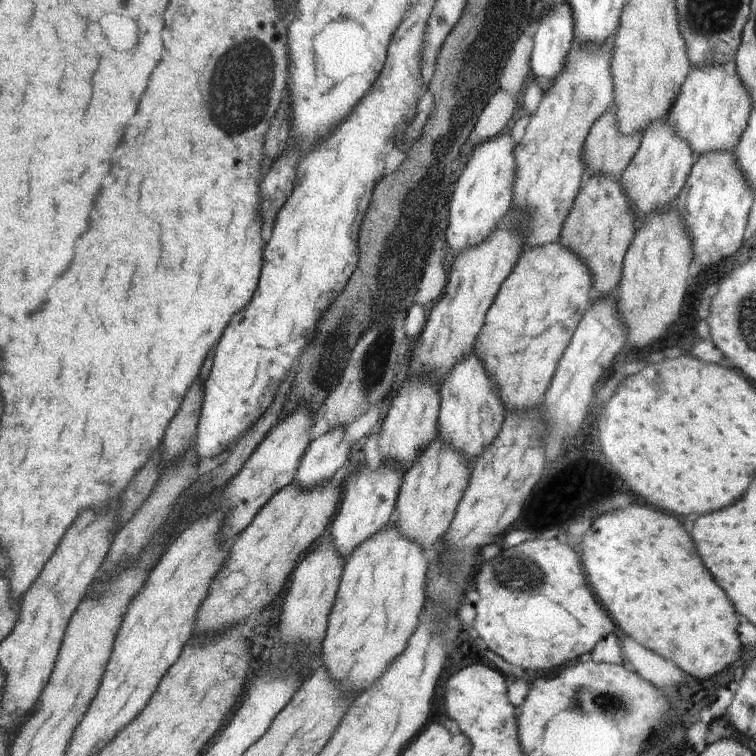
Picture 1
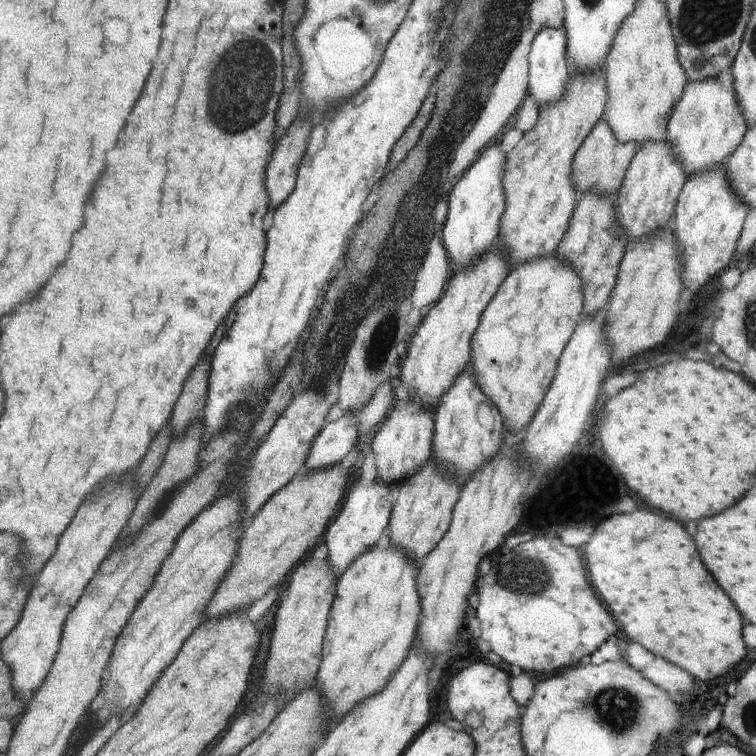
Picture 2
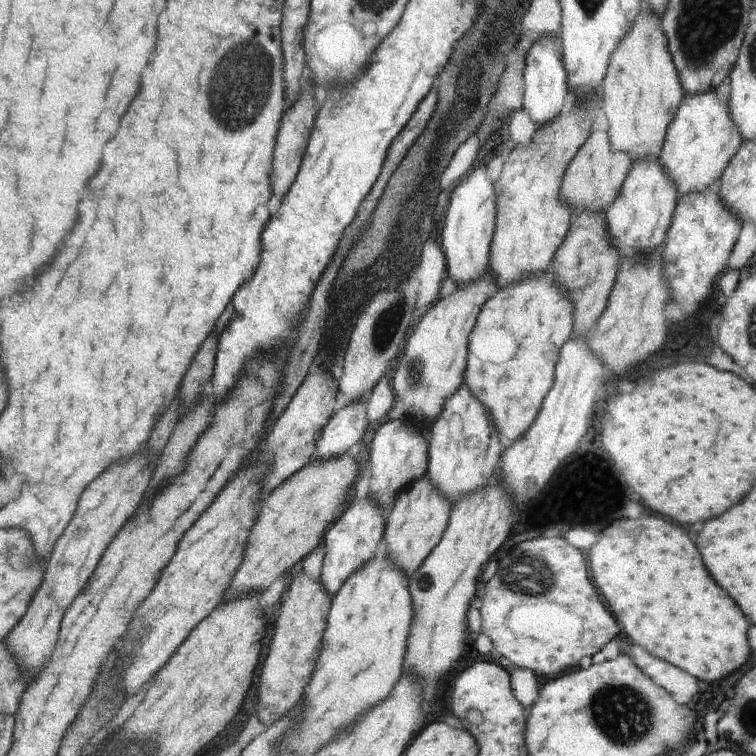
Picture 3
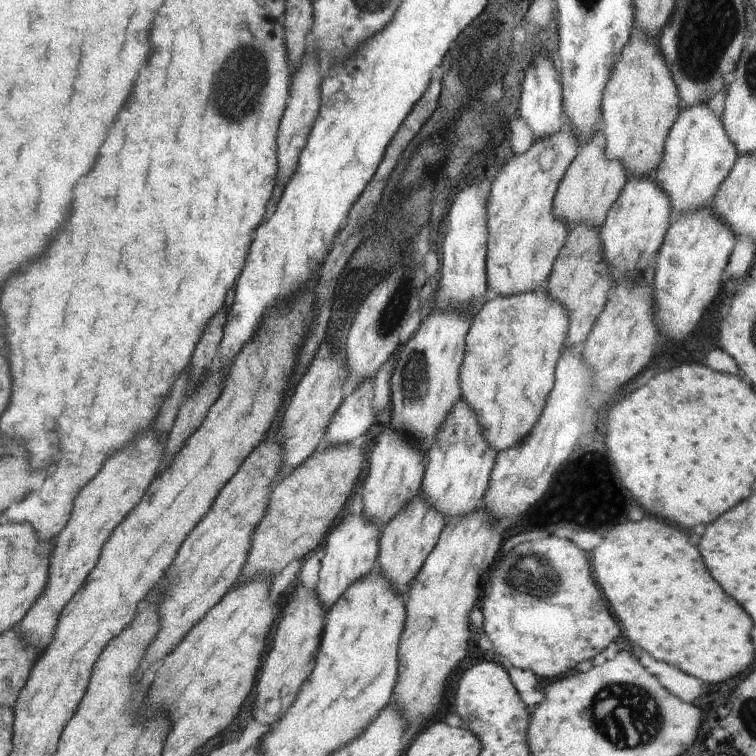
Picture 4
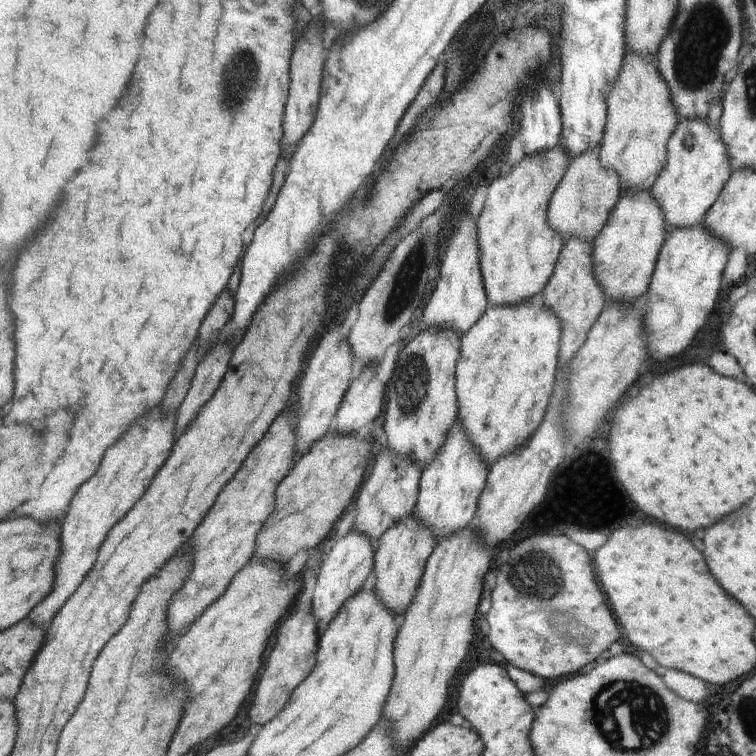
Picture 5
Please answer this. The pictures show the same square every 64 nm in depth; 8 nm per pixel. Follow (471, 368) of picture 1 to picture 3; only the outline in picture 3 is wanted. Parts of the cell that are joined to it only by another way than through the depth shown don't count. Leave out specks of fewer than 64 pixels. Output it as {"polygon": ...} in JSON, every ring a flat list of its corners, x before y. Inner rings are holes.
{"polygon":[[462,384,456,394,448,396,448,400,444,400,442,412,432,422,431,429,429,430,428,468,425,474,433,484,433,487,454,506,457,501,465,496,471,495,476,491,482,491,487,487,489,480,496,476,503,450,504,446,500,441,498,432,496,432,496,426,492,422,490,412,468,390,468,386]]}

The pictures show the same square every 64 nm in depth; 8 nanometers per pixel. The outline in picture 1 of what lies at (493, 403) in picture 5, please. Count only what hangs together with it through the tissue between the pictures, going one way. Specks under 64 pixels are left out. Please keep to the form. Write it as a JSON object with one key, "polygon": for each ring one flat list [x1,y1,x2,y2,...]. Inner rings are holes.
{"polygon":[[559,241,550,242,550,244,544,244,544,246,536,246,536,248,530,248,530,246,523,247,523,251,521,252,520,257,512,270,512,274,510,274,508,279,504,280,504,283,500,286,500,290,494,302,492,302,492,306,490,306,488,314,486,314,484,328,480,330,480,334,478,334,478,337,476,338,476,350,474,350,474,352,478,354,478,358,482,360,484,370,488,372,488,378,492,380,492,386,496,388,496,392,498,392,498,396,500,396,502,404,504,404,505,411,530,410,530,406,538,407,543,403,543,399,545,398,554,374,556,373,558,362,564,355,568,344,570,344,572,336,574,336,574,332,576,331,578,324,580,324,580,320,582,320,583,315,591,304,592,290,592,274,590,274,590,270,586,268,584,260,580,260,580,256,576,256,576,252,572,252,570,248,562,246]]}

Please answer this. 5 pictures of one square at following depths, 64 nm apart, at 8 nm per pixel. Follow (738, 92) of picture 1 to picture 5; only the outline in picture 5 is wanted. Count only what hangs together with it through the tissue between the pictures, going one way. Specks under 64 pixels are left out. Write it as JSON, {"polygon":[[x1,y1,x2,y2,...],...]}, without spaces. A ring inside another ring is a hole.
{"polygon":[[708,117,695,121,680,118,670,140,667,142,667,161,663,171,649,190,651,197,659,204,659,208,663,212,667,232,700,227,708,209,716,202,716,199,720,196,720,191,732,174,719,129,710,131,708,121]]}

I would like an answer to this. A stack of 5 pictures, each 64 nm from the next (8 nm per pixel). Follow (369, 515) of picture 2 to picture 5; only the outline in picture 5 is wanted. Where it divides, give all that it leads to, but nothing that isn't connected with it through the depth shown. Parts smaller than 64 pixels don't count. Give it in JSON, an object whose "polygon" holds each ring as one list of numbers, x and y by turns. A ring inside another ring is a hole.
{"polygon":[[353,528,344,538,335,538,326,546,328,558,322,567,316,581,314,596,312,596,312,616,316,619,318,632,322,632,331,620,339,613,340,607,355,594,363,590,368,576,373,570,373,556,375,544,366,539]]}

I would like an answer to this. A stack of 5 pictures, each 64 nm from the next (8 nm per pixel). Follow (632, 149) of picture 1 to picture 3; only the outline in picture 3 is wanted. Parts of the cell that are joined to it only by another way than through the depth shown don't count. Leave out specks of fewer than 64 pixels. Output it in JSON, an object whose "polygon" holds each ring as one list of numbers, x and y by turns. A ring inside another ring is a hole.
{"polygon":[[602,130,591,132,566,170,564,182,560,188,560,200,568,204,570,209,605,212,620,194,632,164,628,152,622,152,622,150,612,152,608,132]]}

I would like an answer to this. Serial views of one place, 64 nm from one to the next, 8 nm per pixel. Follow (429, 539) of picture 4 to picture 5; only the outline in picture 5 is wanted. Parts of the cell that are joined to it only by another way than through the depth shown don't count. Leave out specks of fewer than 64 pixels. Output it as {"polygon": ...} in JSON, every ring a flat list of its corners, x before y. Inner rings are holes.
{"polygon":[[413,512,403,523,393,524,375,544,373,590,381,603,397,617,401,618,413,603,418,587,421,585,426,561,432,554,436,542,436,537,423,526]]}

